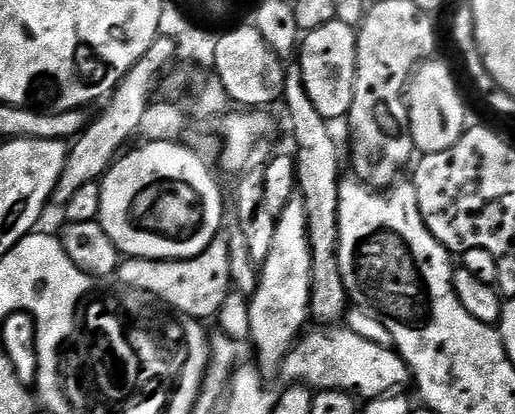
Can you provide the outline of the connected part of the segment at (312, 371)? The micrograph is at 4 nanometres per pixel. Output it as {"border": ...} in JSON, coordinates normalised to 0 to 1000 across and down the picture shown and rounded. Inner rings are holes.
{"border":[[[616,787],[594,800],[584,819],[569,833],[569,843],[557,855],[546,877],[544,915],[550,913],[563,930],[598,932],[608,942],[633,937],[658,937],[666,947],[691,952],[695,959],[730,961],[769,949],[788,925],[796,925],[798,911],[786,870],[763,841],[746,841],[728,826],[713,826],[713,816],[697,816],[676,787]]]}

